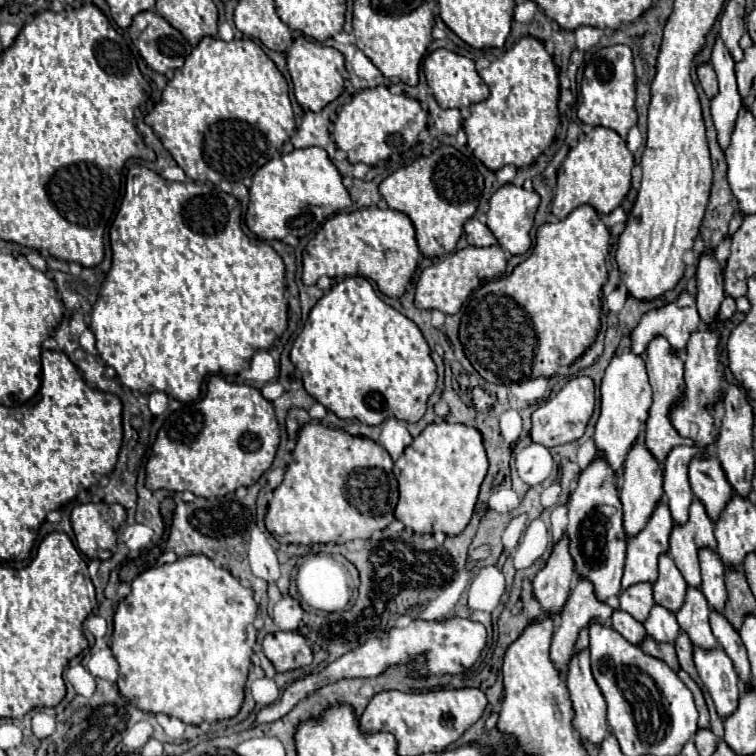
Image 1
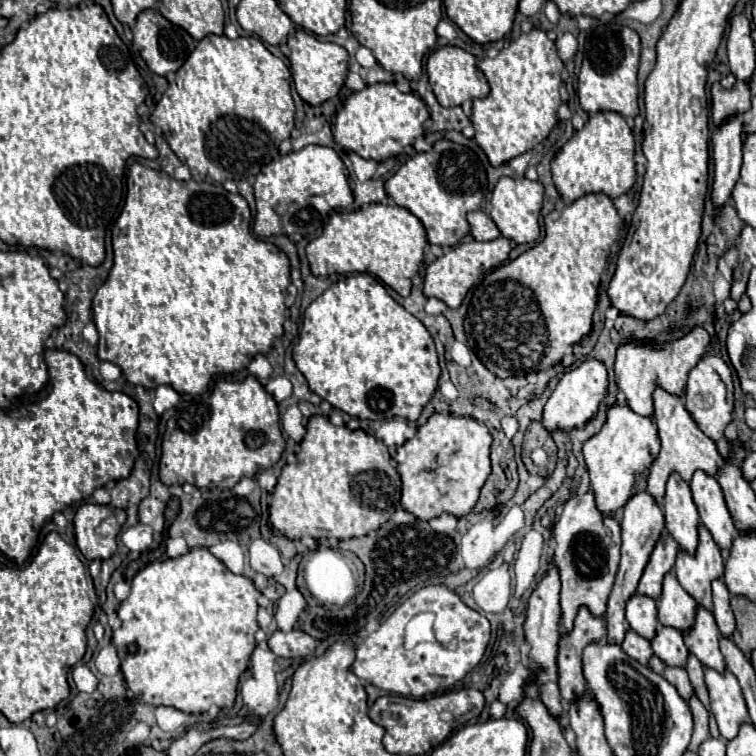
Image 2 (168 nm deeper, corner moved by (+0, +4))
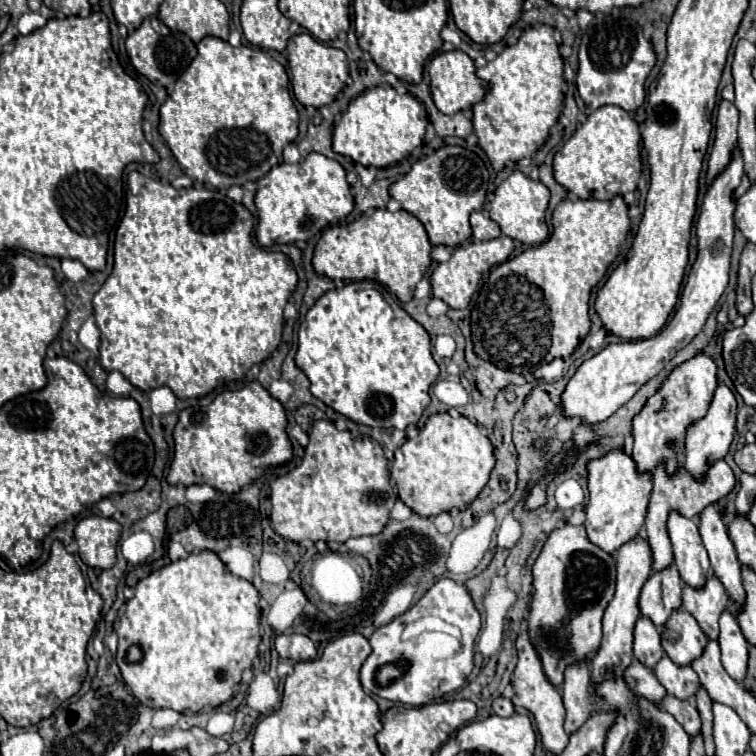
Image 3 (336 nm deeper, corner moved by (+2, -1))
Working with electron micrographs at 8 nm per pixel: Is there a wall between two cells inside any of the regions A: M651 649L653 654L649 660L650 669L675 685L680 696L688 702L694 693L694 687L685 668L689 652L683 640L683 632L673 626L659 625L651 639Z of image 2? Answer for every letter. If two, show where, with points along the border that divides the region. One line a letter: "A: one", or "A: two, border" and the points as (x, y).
A: two, border (653, 654), (656, 654), (670, 665), (684, 666)

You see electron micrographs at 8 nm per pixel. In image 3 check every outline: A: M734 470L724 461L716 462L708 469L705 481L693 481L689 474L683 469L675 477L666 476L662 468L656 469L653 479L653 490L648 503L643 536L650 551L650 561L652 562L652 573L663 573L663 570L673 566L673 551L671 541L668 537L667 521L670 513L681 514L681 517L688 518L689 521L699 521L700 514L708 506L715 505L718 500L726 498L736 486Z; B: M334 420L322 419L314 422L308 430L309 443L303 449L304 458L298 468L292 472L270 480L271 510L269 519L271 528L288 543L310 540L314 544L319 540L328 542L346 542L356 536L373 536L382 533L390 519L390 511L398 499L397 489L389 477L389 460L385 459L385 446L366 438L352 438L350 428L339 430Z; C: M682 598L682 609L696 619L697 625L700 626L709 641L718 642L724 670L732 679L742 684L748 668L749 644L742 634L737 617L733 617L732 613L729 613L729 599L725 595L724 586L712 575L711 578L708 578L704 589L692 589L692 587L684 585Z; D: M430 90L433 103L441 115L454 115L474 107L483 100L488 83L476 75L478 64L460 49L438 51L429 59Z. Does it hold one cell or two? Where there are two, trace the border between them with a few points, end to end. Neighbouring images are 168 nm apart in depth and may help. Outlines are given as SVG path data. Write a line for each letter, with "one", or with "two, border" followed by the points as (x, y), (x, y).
A: one
B: one
C: two, border (728, 611), (725, 610), (720, 615), (717, 641)
D: one

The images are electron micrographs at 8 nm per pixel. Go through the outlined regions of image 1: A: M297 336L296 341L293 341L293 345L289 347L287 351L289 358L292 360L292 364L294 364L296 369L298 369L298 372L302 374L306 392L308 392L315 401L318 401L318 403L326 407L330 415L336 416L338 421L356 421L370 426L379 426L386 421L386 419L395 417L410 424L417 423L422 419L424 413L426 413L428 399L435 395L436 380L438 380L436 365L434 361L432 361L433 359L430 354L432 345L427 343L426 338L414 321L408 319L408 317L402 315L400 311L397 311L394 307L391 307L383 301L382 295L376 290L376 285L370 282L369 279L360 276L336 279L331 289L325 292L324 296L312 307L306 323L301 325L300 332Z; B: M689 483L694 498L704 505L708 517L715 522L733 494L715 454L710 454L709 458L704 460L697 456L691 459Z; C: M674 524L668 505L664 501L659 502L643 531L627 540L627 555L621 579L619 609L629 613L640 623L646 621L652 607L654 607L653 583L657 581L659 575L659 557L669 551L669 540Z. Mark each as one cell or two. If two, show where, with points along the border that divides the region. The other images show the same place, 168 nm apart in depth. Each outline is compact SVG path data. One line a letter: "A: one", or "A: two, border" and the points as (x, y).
A: one
B: one
C: two, border (652, 584), (649, 582), (637, 582), (621, 591)

